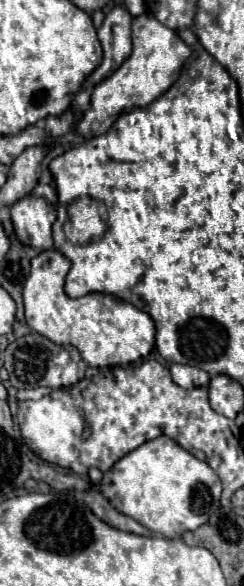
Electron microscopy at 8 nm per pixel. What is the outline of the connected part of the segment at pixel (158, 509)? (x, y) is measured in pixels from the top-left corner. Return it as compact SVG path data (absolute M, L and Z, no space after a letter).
M156 437L152 441L142 443L138 449L124 455L110 471L104 473L100 483L104 497L124 515L136 519L150 531L162 537L180 537L184 531L194 531L200 525L208 523L210 515L220 507L222 485L218 475L208 467L208 463L196 459L192 453L176 445L170 437Z

